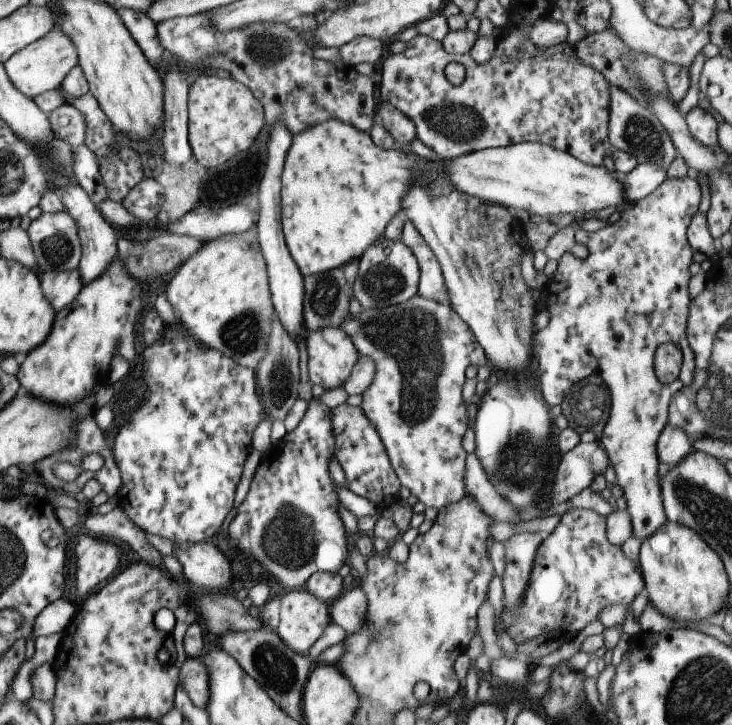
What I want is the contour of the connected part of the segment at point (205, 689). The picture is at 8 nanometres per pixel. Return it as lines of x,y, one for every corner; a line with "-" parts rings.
188,657
182,664
177,685
186,691
195,707
206,709
209,702
209,679
200,657

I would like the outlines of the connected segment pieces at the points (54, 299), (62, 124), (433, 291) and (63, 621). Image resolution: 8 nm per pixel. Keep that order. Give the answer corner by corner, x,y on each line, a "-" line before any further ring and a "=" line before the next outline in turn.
77,269
69,272
44,273
41,288
54,313
68,309
77,300
82,284
=
64,103
49,115
53,135
70,143
73,148
83,145
87,125
84,116
74,106
=
408,220
404,224
401,240
412,250
419,265
420,277
417,294
424,299
449,305
449,293
446,289
440,264
437,262
434,252
=
62,597
52,602
38,614
32,636
36,638
62,634
74,620
79,606
76,600
70,602

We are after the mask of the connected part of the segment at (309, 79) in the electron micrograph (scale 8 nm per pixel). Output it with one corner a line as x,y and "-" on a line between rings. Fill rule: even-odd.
209,12
159,21
156,26
159,44
166,55
184,63
195,64
206,72
216,68
227,70
232,78
246,86
262,104
265,123
283,123
293,136
327,119
340,120
366,133
376,124
375,76
358,74
354,67
341,61
315,60
312,57
313,50
299,38
299,34
297,36
298,31
289,28
286,23
255,23
221,34
209,24

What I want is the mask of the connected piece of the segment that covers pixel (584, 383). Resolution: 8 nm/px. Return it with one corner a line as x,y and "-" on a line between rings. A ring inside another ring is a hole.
591,375
572,384
565,393
563,415
578,435
593,432
597,438
609,422
611,412
609,390
600,376

